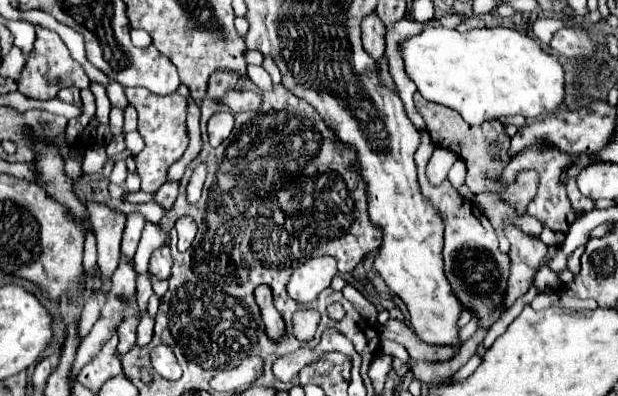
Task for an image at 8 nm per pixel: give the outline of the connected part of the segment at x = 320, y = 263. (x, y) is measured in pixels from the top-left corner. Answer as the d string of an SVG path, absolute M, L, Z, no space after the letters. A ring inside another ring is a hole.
M313 257L293 273L287 285L287 293L299 303L315 301L317 295L331 285L331 279L337 273L337 261L333 257Z

